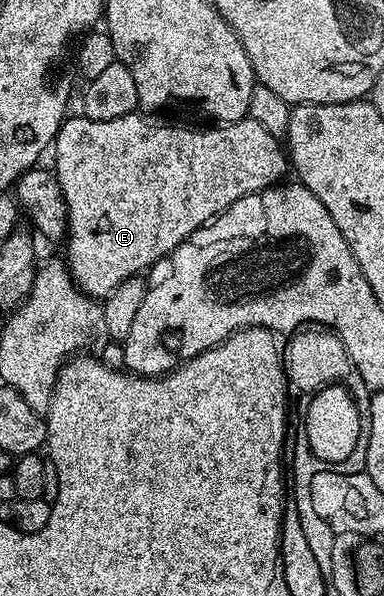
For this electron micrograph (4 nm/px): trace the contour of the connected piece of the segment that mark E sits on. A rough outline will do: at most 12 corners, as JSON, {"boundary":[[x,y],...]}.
{"boundary":[[250,117],[64,118],[65,262],[102,301],[289,171]]}

